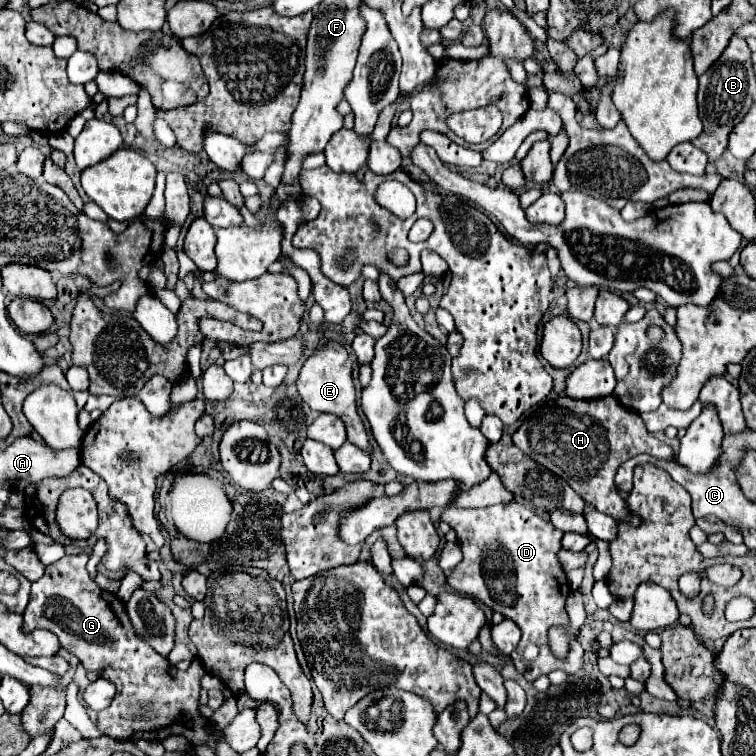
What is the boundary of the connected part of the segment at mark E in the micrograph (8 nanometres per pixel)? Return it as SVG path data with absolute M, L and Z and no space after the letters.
M328 342L326 348L316 350L302 366L300 376L296 380L298 392L302 400L316 412L328 412L344 420L346 430L348 430L348 442L356 444L364 452L372 452L372 446L368 442L368 434L364 428L362 418L356 412L356 390L352 382L352 366L348 364L348 352L344 350L342 344L338 342Z

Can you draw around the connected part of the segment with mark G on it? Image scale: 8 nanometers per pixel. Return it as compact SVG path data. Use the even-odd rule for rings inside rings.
M86 554L60 558L46 566L46 572L38 582L32 582L30 602L24 612L24 632L32 632L36 628L52 630L60 638L62 648L78 656L80 664L88 672L98 672L100 678L106 678L116 686L112 704L98 712L96 726L102 734L122 742L164 740L170 734L194 730L192 726L196 724L210 736L198 736L198 740L196 736L190 736L190 740L194 738L192 744L206 744L216 752L216 742L222 734L198 710L200 678L206 672L202 662L194 660L190 670L180 671L166 658L156 654L152 646L134 632L128 614L124 614L120 622L110 602L104 598L104 590L88 574ZM132 702L152 702L156 706L156 714L152 714L152 718L144 718L142 726L136 726L132 718L128 718L128 706L132 706Z

